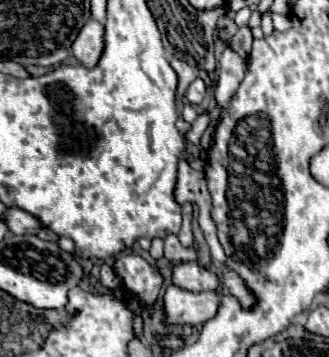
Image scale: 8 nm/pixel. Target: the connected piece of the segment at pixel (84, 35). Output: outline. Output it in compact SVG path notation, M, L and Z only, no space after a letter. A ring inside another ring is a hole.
M88 21L78 37L72 43L72 55L84 65L84 67L96 67L100 55L102 55L102 23Z

